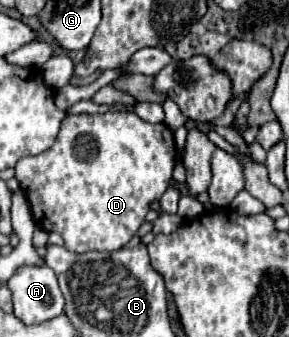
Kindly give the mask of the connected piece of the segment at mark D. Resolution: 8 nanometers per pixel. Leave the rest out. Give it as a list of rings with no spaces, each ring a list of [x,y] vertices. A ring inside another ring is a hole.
[[[108,111],[94,115],[66,115],[60,133],[50,151],[20,159],[16,165],[16,179],[26,193],[32,217],[44,231],[56,231],[64,237],[68,251],[116,251],[124,247],[150,211],[150,201],[160,199],[168,189],[172,169],[176,163],[174,135],[164,125],[142,121],[132,111]]]

